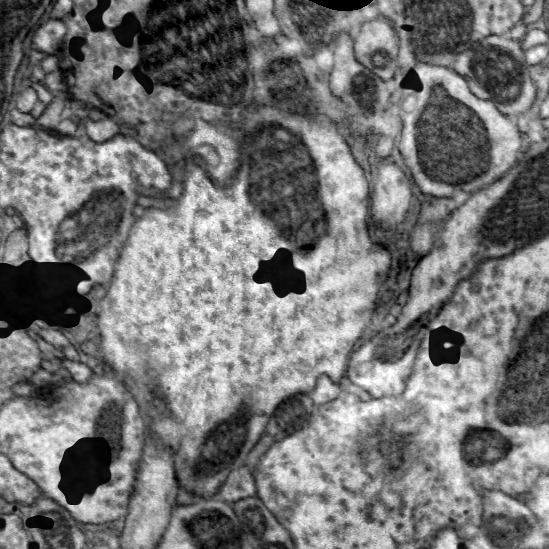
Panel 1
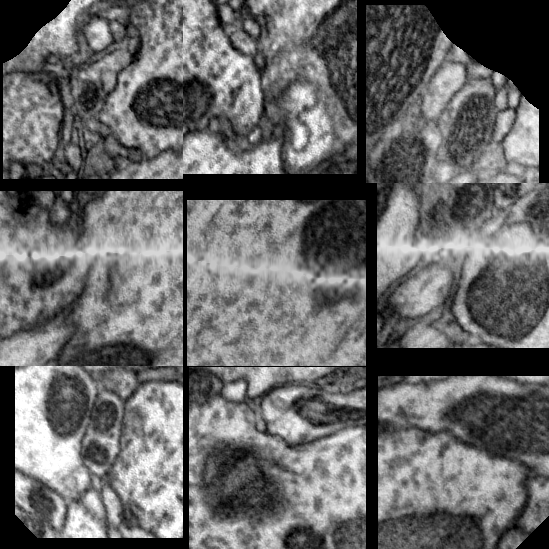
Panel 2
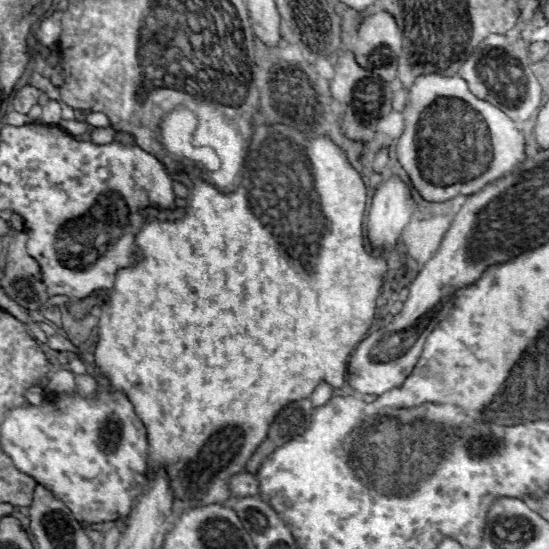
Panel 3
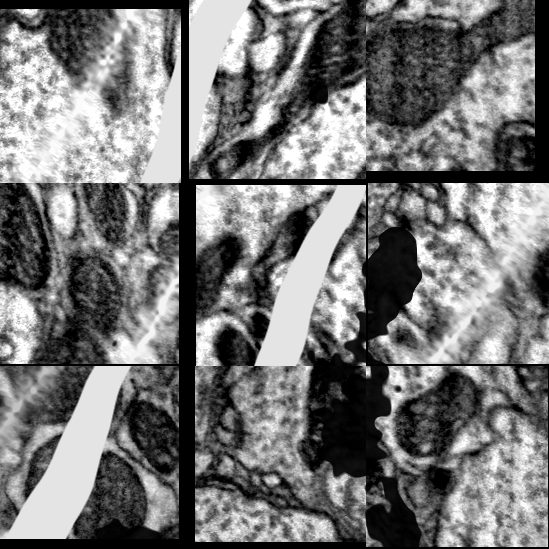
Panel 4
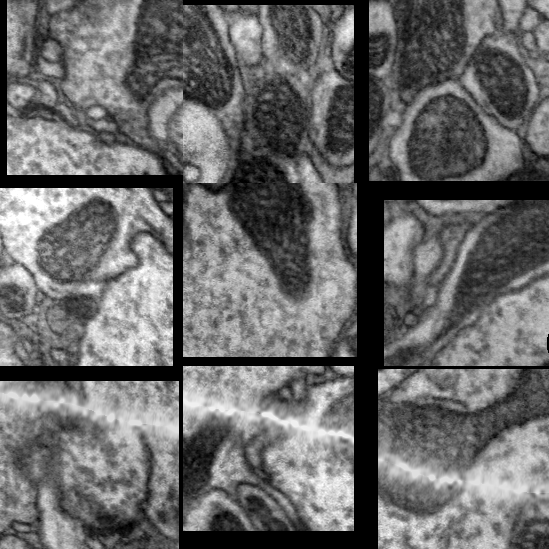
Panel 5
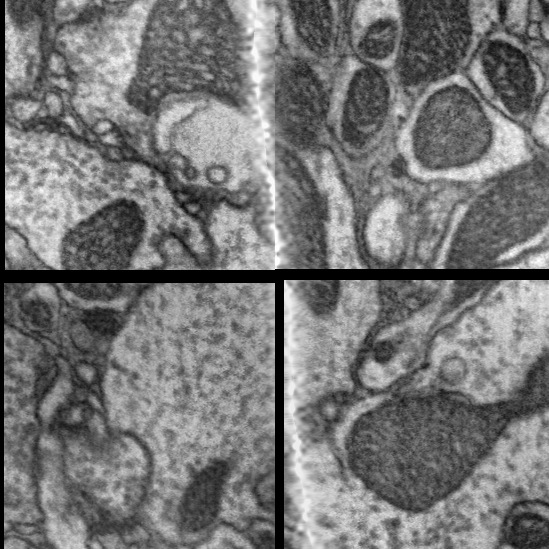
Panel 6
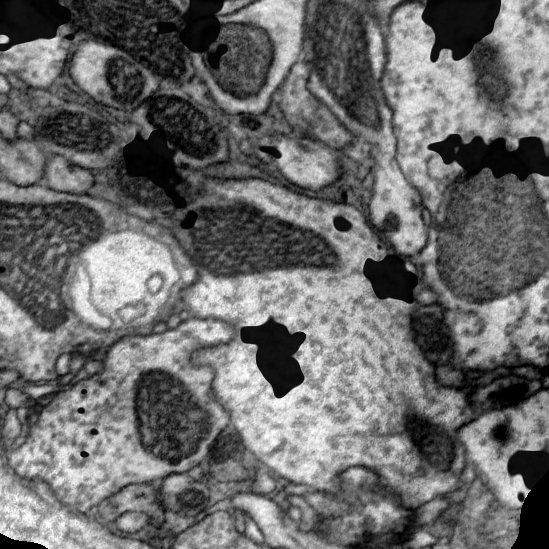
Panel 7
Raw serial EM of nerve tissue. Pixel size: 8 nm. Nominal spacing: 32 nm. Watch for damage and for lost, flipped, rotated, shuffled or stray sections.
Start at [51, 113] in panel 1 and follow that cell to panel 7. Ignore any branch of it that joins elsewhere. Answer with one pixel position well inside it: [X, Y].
[16, 398]

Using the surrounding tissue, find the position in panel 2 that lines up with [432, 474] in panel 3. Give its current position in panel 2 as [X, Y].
[250, 526]

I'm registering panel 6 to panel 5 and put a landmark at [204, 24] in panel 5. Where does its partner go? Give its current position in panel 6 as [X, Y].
[232, 24]

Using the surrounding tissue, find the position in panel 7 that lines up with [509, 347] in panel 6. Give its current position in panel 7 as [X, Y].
[444, 106]

